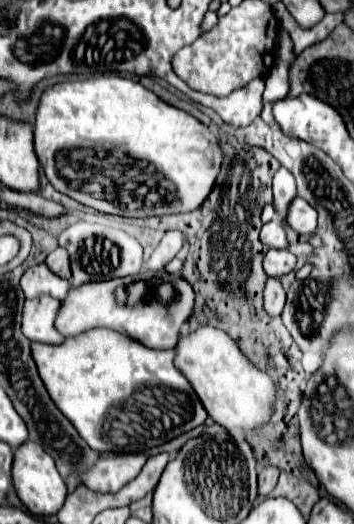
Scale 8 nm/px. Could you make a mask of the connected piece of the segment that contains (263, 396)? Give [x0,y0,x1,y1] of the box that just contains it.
[174,325,274,433]

